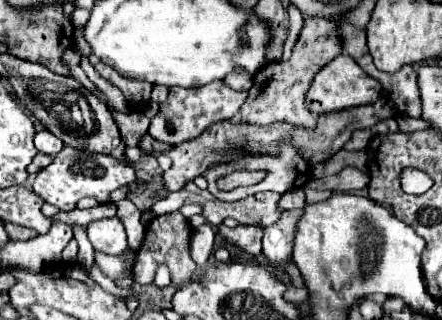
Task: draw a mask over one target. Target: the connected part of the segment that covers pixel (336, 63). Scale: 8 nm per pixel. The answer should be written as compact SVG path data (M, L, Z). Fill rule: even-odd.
M339 55L335 57L329 65L325 65L317 75L315 81L311 83L311 89L307 93L307 105L313 113L329 113L335 109L347 109L347 107L357 107L357 105L369 105L375 103L381 97L383 89L381 83L373 77L369 77L349 55Z

